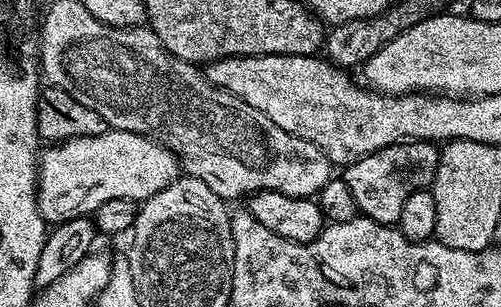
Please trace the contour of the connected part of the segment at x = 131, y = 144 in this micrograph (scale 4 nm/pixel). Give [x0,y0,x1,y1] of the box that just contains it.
[38,129,180,224]

